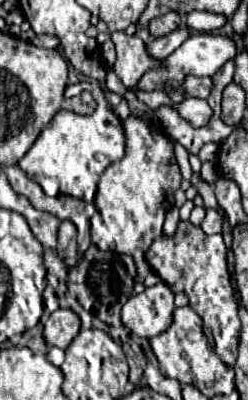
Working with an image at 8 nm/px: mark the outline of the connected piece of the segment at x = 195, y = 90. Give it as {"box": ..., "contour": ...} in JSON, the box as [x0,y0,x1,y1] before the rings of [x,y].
{"box":[183,76,211,98],"contour":[[[185,76],[183,80],[183,88],[185,88],[185,94],[193,96],[193,98],[209,98],[209,88],[211,88],[211,78],[205,78],[205,76]]]}

